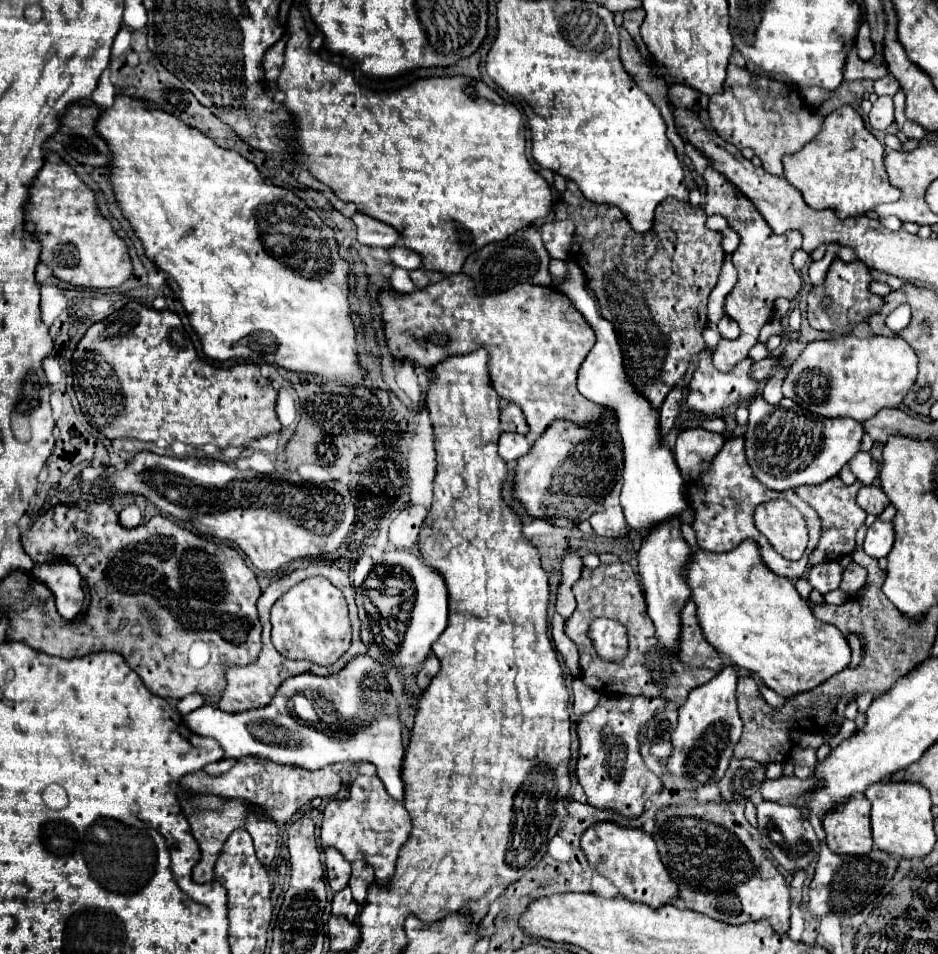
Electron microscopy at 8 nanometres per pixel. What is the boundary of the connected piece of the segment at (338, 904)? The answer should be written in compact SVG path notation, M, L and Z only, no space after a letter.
M349 888L333 896L333 916L345 916L347 920L355 920L357 912L359 912L359 904L353 900Z

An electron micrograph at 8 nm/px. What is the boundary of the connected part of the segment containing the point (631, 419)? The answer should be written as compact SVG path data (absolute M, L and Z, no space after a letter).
M567 260L567 278L553 284L557 290L561 290L573 306L583 314L583 318L589 322L593 328L597 342L587 354L585 362L579 368L579 392L595 402L609 406L617 412L619 418L619 434L623 438L623 448L625 448L625 468L623 468L623 490L621 490L621 506L625 512L627 524L641 532L647 534L655 524L673 518L675 514L681 514L685 510L685 500L681 496L681 484L683 478L679 474L679 468L675 464L675 458L669 448L661 444L659 438L659 416L649 408L649 402L645 396L637 396L635 388L629 388L629 380L625 380L625 370L623 370L623 356L621 348L615 338L615 328L609 320L605 320L599 310L595 300L585 288L585 276L583 270Z

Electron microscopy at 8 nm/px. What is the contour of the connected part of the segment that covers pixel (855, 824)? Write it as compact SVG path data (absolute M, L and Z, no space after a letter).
M851 796L845 806L827 812L821 820L827 846L835 854L861 856L871 852L871 804L865 796Z

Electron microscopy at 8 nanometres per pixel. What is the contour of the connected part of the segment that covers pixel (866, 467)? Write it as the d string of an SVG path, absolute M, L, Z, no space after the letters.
M857 452L847 466L851 468L851 472L857 476L857 480L861 480L863 484L873 484L877 474L879 474L879 466L877 462L871 458L869 452Z

